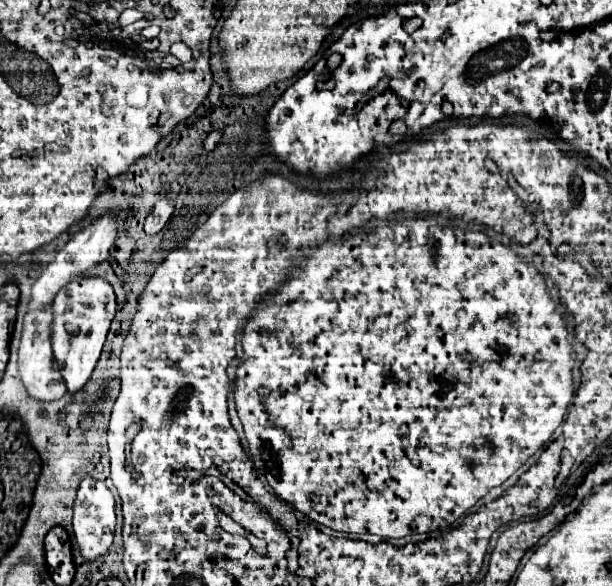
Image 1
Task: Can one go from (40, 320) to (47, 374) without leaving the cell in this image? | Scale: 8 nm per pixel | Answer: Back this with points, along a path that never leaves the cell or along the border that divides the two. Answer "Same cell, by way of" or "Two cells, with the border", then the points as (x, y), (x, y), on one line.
Same cell, by way of (41, 351)

